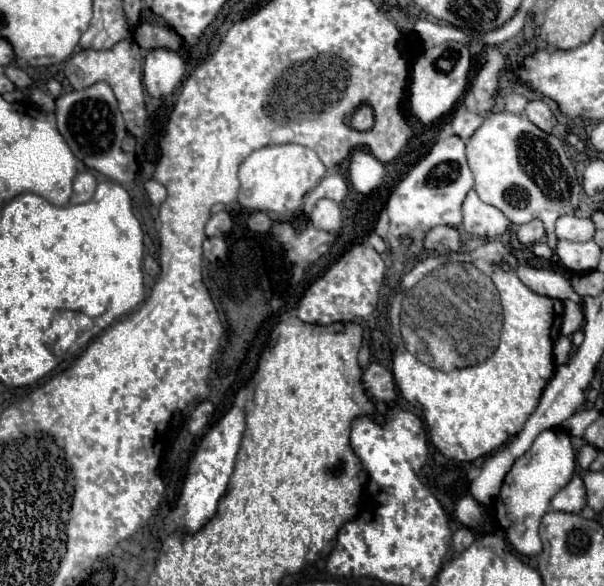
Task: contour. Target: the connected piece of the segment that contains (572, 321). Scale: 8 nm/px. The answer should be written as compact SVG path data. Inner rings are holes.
M565 300L563 306L565 306L565 316L563 316L561 334L571 336L573 332L581 330L581 326L583 326L583 308L581 308L581 304L575 304L571 300Z

